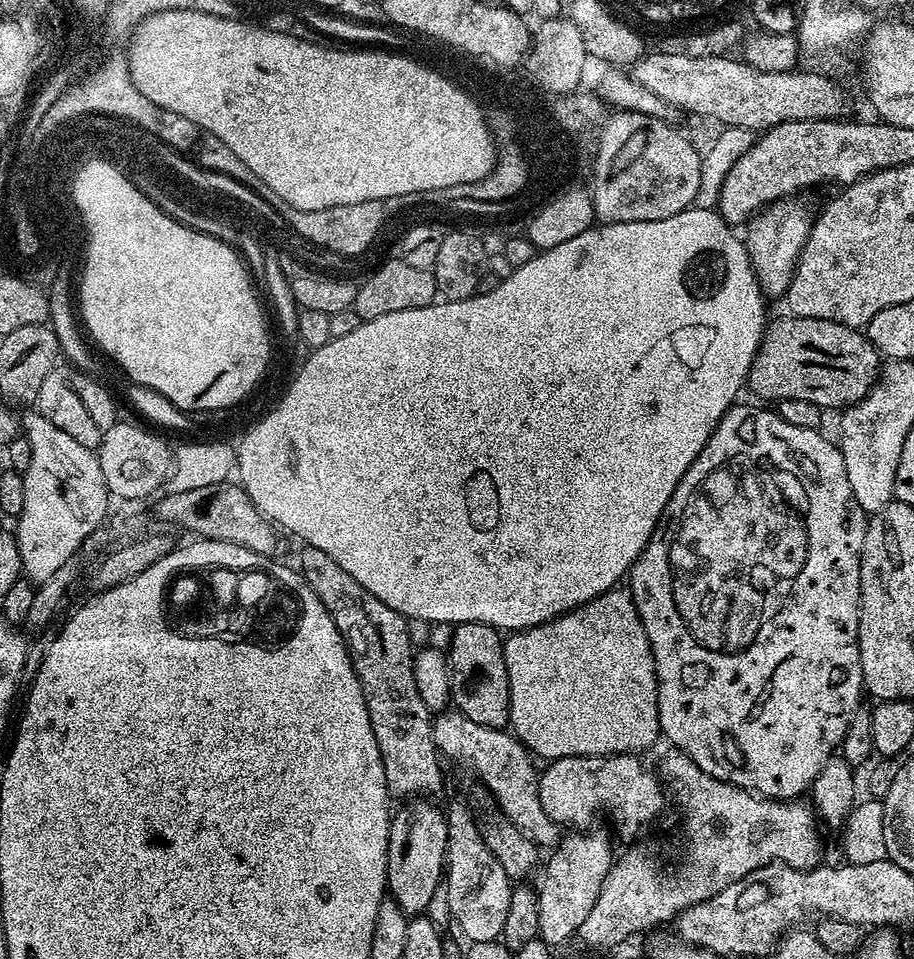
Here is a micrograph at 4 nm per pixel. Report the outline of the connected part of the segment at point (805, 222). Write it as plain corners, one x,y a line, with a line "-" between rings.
783,200
768,205
746,226
748,232
744,234
745,248
751,258
760,288
769,299
776,296
783,297
787,293
793,274
796,272
801,250
811,232
811,217
808,216
805,208
796,202
798,201

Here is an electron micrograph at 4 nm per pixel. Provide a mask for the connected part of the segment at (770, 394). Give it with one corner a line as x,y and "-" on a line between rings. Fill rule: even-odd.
784,314
781,320
775,320
765,327
760,349
756,351
756,357
750,366
746,381
749,393
752,391
754,395
761,396
764,400
772,400
771,402
802,398
806,402
814,402
814,406
821,410
847,410
862,398
866,398
868,391
876,385
882,367
882,357
861,329
826,318
802,318
791,314

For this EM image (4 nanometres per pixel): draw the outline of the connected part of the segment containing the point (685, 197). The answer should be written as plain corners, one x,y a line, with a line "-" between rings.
616,110
604,120
599,129
600,141
596,144
596,161
592,164
592,186
590,193
592,196
595,219
606,224
621,224
622,222
654,222
655,220
665,220
682,210
693,207
695,196
698,194
699,182
702,179
702,166
700,165
701,153
696,152
696,148
675,128
672,124
667,124
667,119
659,116
647,116
641,112
625,112

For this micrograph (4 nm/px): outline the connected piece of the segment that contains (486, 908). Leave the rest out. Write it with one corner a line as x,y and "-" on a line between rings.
452,800
446,807
448,818
448,858
446,881
449,886
451,919
465,936
465,941
486,942
497,939
506,926
514,881
502,870
498,858
490,854
480,833
480,825
467,803

